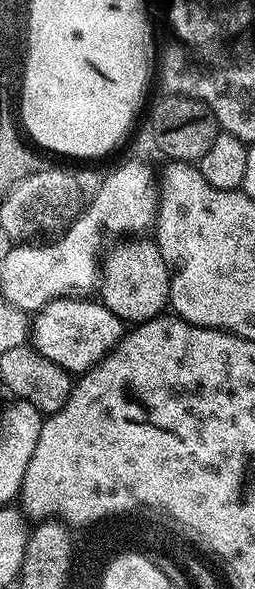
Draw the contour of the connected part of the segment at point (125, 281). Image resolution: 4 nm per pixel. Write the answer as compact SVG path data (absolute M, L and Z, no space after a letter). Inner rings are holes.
M154 240L123 241L108 251L104 261L102 258L97 297L106 309L121 318L124 323L150 321L168 308L171 299L170 282L171 275L167 272L167 264L165 259L161 259L161 251Z

